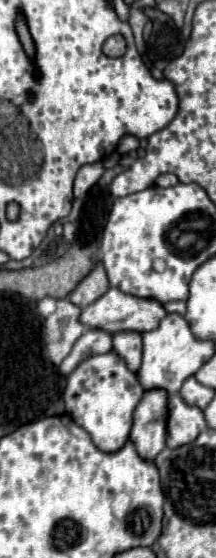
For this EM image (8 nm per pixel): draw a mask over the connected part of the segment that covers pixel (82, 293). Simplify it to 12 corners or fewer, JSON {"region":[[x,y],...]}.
{"region":[[98,263],[70,293],[70,301],[84,309],[106,289],[108,277]]}

